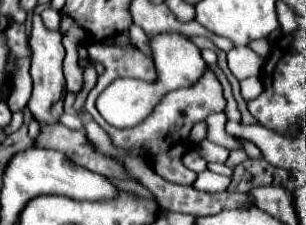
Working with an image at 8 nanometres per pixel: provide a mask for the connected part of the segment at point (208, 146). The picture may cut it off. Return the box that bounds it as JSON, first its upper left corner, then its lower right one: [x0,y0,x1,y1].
[198,141,228,163]

